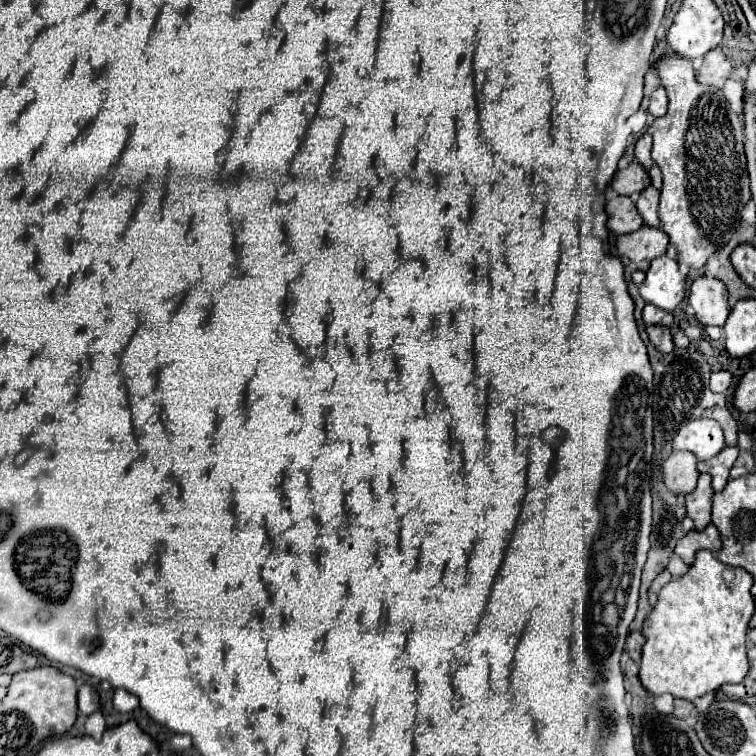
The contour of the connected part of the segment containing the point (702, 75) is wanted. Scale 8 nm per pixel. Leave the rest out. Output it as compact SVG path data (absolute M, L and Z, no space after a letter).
M713 49L703 57L703 63L697 69L697 81L711 87L723 87L729 73L731 73L731 61L721 49Z

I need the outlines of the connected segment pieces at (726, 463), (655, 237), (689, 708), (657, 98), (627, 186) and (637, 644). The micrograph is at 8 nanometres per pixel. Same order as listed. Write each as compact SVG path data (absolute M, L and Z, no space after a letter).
M723 447L723 451L719 451L713 459L707 459L707 461L701 461L697 467L701 473L709 473L713 477L713 489L715 491L721 491L729 479L729 471L735 463L739 455L739 449L737 447Z
M643 225L639 231L617 237L617 251L623 257L629 257L637 269L647 271L651 259L663 255L669 247L669 235L663 229Z
M675 699L675 717L679 717L679 719L687 719L691 713L693 713L693 709L695 709L695 705L693 705L693 701L687 701L687 699Z
M657 87L657 89L649 95L647 105L649 105L647 111L649 111L653 117L665 115L665 111L667 111L667 93L665 93L665 89L663 89L663 87Z
M631 163L627 169L617 171L617 175L611 181L611 187L619 193L619 195L633 195L633 193L641 193L643 189L647 189L651 185L651 177L647 173L647 169L639 163Z
M633 631L633 633L629 635L629 639L627 639L627 653L629 653L629 657L631 657L635 663L641 661L641 649L643 649L643 645L645 645L643 633L641 633L641 631Z

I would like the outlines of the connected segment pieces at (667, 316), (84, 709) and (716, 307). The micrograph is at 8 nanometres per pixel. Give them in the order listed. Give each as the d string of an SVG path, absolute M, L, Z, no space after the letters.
M649 303L649 305L645 305L645 309L643 309L643 321L645 321L645 325L671 325L673 313L663 311L663 309L659 309L659 307L653 307L653 305Z
M83 685L83 687L79 689L79 711L81 711L83 715L91 715L91 713L95 713L95 711L99 711L99 709L101 709L99 693L97 693L93 687Z
M699 277L691 285L689 305L695 309L695 319L707 325L723 327L729 317L729 303L727 303L727 285L721 279Z

